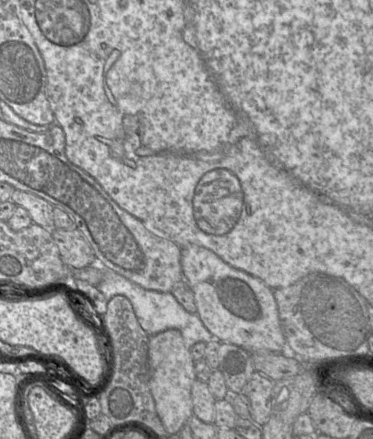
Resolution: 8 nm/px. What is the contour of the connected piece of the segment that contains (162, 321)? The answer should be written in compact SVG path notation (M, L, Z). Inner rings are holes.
M102 268L102 272L103 279L96 286L97 289L107 300L117 295L126 297L132 304L140 326L149 336L153 336L168 329L177 329L181 332L184 342L189 349L197 342L208 343L215 339L199 316L187 312L171 292L163 293L142 288L110 269Z

